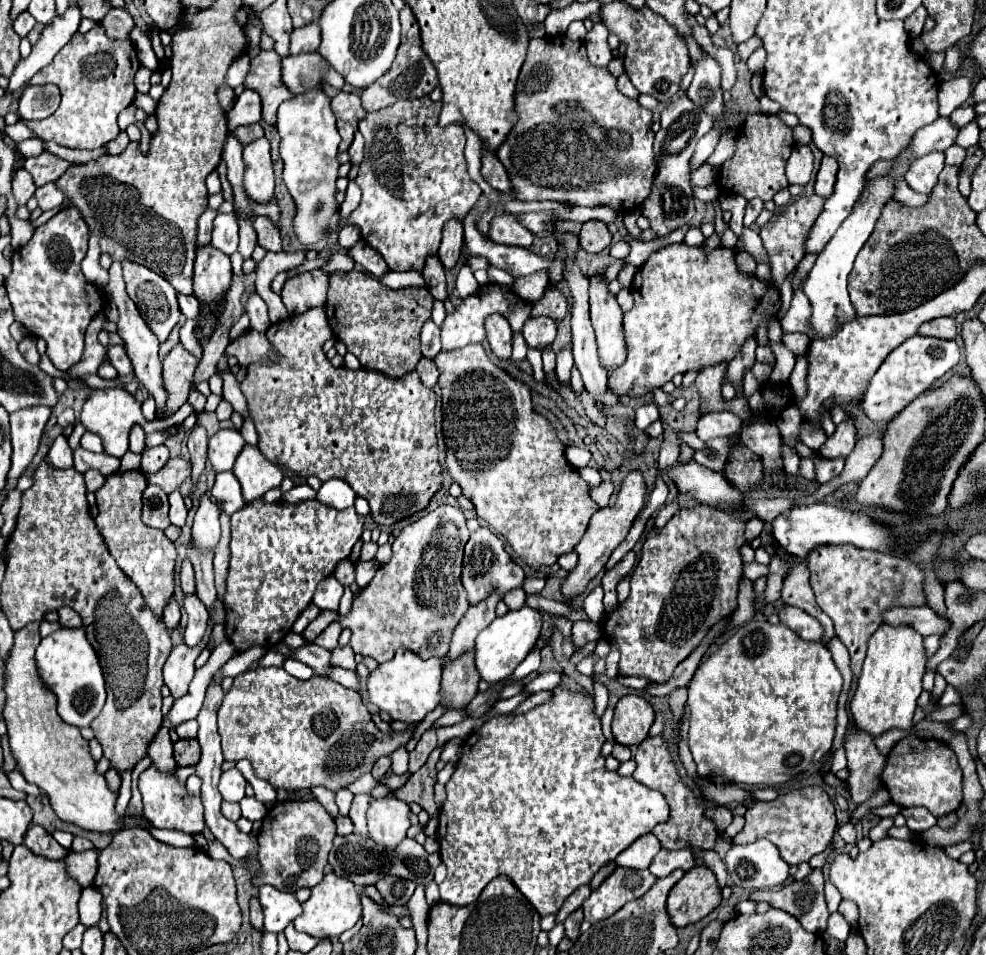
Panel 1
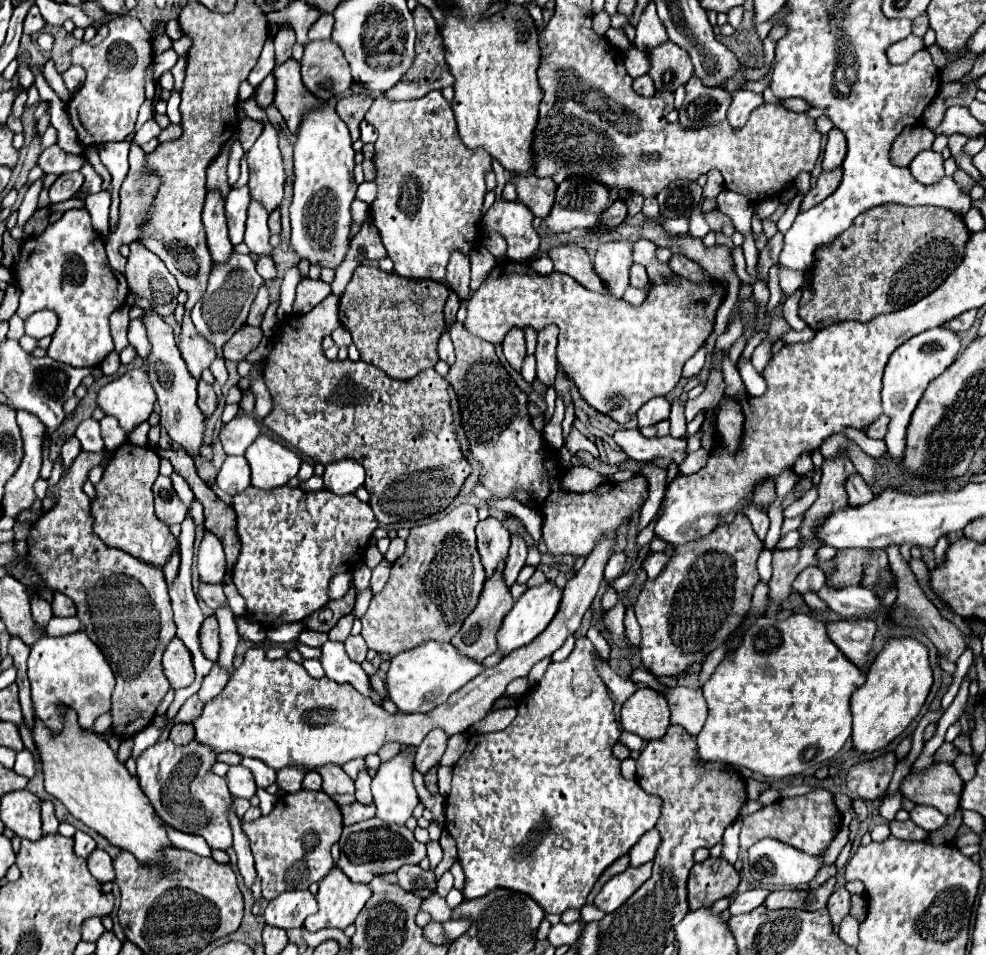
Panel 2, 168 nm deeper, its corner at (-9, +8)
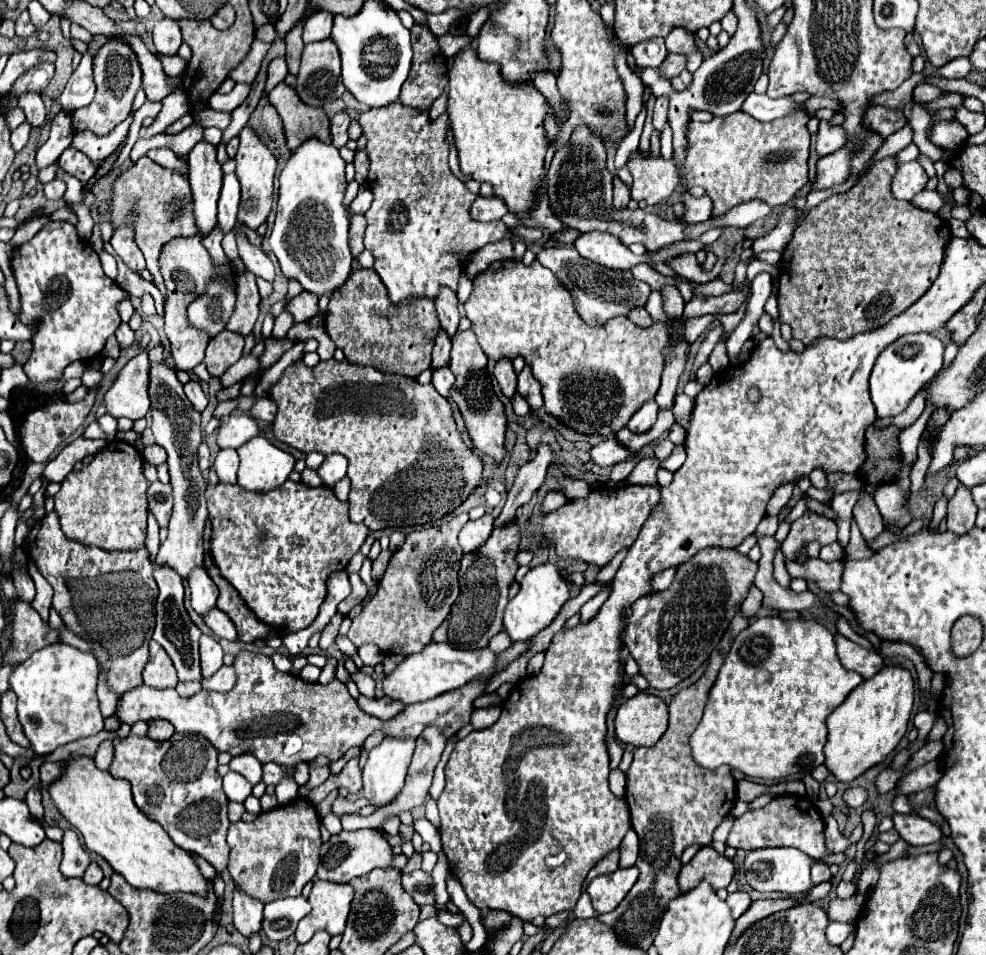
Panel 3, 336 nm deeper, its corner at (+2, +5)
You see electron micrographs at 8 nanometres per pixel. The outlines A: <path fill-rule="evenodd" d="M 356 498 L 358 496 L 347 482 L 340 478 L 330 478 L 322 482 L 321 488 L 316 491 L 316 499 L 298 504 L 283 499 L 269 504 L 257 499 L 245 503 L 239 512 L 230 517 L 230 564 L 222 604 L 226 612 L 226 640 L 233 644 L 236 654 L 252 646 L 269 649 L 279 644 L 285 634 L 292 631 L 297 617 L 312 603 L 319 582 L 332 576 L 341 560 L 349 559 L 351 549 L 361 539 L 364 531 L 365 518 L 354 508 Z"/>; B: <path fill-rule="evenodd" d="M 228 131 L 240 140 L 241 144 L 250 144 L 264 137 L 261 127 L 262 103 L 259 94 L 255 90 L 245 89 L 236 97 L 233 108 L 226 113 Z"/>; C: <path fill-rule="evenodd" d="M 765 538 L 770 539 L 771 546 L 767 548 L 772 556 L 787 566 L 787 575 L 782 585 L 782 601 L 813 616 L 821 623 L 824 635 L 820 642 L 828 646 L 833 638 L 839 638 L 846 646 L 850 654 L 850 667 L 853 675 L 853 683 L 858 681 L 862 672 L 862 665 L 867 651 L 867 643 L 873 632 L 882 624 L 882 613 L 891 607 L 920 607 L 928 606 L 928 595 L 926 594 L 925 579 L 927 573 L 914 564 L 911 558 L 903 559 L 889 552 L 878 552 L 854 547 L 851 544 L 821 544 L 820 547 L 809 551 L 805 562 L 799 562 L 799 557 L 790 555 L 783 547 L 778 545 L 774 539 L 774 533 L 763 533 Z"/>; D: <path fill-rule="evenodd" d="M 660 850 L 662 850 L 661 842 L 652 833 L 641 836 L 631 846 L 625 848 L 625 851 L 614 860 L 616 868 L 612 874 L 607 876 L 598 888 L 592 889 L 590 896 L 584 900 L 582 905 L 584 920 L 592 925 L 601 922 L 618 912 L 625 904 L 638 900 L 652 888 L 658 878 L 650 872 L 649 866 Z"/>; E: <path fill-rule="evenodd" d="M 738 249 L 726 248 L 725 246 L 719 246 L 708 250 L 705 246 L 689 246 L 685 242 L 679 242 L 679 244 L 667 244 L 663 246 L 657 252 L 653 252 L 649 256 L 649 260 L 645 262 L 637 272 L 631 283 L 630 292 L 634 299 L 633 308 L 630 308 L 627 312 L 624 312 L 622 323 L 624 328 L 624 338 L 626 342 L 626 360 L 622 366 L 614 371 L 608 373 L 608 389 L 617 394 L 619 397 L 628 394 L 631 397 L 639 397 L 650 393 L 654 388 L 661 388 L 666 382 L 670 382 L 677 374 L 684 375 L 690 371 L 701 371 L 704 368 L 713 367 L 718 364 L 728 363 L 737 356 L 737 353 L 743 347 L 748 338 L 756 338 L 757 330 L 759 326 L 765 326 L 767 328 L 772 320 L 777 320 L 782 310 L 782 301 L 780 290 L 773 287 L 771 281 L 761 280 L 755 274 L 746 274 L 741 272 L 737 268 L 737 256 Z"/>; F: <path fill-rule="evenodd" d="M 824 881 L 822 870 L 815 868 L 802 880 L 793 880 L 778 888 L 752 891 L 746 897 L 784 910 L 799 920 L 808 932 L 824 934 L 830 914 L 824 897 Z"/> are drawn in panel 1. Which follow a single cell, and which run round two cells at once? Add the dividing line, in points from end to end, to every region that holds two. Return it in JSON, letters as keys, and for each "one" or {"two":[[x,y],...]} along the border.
{"A":{"two":[[316,498],[318,501],[336,509],[353,507]]},"B":{"two":[[259,123],[249,123],[237,126],[231,130]]},"C":{"two":[[807,564],[809,584],[815,601],[832,622],[837,636]]},"D":{"two":[[616,867],[632,868],[648,869]]},"E":"one","F":"one"}

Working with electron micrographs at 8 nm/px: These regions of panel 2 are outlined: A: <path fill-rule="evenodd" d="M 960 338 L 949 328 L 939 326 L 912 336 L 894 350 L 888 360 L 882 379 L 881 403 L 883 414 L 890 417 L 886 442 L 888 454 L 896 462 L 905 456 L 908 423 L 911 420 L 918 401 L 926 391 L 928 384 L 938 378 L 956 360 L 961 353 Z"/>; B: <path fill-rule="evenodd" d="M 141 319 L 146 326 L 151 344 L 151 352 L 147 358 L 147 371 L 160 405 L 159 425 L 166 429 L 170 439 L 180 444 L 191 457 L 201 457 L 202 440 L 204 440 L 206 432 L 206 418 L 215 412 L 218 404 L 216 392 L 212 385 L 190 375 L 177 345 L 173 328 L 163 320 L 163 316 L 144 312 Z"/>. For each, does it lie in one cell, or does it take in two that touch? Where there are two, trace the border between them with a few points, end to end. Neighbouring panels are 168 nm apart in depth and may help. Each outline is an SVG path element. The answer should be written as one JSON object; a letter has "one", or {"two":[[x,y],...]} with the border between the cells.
{"A":"one","B":{"two":[[199,381],[196,385],[196,403],[201,413],[207,416]]}}

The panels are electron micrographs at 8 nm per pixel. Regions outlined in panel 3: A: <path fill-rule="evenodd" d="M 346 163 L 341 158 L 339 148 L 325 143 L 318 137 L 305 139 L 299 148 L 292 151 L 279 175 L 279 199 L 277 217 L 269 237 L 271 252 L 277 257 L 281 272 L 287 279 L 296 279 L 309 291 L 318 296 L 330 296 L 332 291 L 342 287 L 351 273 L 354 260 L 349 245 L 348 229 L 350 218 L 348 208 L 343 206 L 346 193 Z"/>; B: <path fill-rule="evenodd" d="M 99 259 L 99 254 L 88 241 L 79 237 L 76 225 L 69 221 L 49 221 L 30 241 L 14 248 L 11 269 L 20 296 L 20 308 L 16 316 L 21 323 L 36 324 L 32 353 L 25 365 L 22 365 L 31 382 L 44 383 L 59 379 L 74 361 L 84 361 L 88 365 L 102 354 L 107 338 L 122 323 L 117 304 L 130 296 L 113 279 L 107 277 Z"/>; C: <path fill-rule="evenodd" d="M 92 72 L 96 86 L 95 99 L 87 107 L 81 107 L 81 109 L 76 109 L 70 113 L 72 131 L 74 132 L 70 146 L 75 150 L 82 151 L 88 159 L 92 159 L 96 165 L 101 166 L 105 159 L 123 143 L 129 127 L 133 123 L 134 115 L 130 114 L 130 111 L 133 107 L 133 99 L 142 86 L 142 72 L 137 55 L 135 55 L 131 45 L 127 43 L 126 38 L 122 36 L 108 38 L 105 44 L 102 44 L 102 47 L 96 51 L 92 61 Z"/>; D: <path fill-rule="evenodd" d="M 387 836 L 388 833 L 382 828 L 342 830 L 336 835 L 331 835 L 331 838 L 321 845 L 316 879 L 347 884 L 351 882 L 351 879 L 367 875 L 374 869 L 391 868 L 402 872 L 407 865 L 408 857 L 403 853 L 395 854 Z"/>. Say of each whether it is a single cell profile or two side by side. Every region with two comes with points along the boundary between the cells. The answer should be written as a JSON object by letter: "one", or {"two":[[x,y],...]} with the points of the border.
{"A":"one","B":"one","C":{"two":[[129,113],[107,134],[97,135],[90,130],[74,132]]},"D":"one"}

